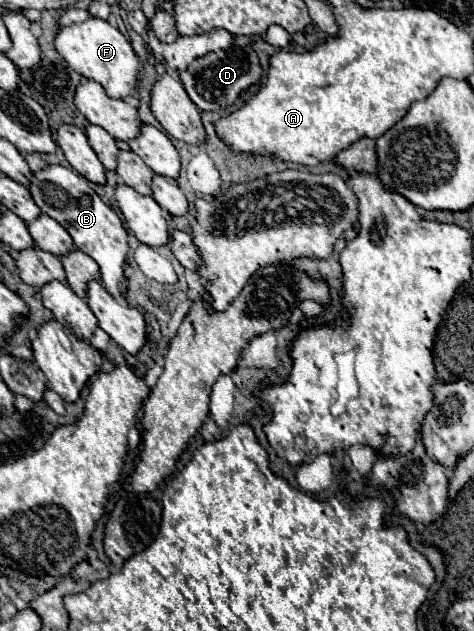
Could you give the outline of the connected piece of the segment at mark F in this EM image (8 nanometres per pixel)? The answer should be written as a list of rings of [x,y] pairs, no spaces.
[[[91,18],[87,22],[61,28],[55,38],[55,48],[75,72],[99,82],[111,98],[125,100],[133,94],[139,76],[139,56],[135,54],[129,40],[107,20]]]

